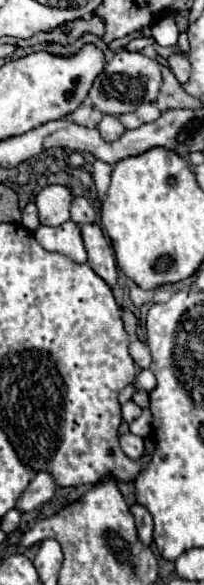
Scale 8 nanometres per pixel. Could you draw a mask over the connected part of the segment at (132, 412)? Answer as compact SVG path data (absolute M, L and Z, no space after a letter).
M127 401L127 403L121 407L121 411L123 411L123 421L127 421L127 423L133 423L133 421L141 415L141 409L139 409L133 401Z

